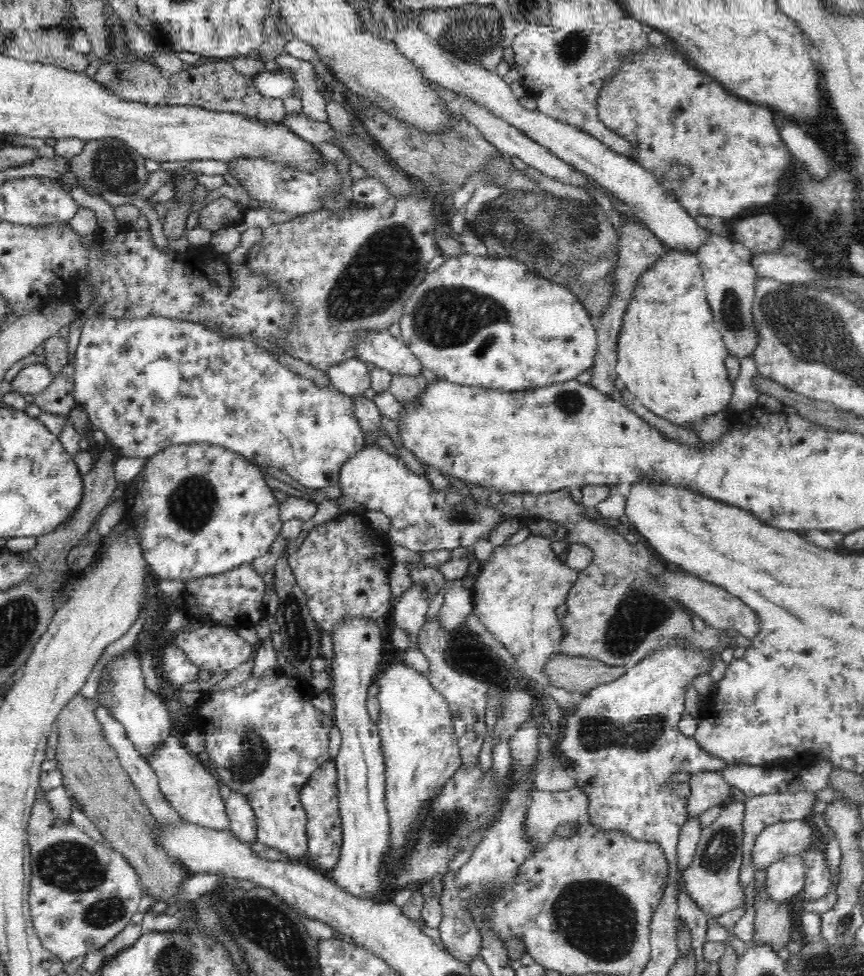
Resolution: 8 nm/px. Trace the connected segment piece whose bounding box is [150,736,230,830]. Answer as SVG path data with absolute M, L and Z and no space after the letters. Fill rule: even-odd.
M173 736L168 738L151 759L150 765L158 775L159 789L163 797L182 819L208 828L230 830L226 792L221 789L220 782L206 770L196 755L187 749L182 738Z

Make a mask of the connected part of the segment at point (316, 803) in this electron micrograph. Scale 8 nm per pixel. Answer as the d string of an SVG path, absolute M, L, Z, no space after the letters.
M328 758L322 766L314 770L307 785L300 790L300 799L309 816L308 855L312 864L323 871L334 869L342 852L343 824L339 811L337 780L336 761Z

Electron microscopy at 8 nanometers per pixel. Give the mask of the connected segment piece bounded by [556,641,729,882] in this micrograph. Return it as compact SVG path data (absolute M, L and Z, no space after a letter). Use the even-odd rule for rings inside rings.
M672 642L662 645L659 649L653 650L650 654L647 654L640 662L637 662L632 668L627 671L610 684L603 684L593 688L588 692L588 696L580 700L578 704L578 710L574 714L564 717L564 729L560 738L556 742L560 754L567 758L570 763L571 772L576 777L576 786L580 789L584 789L588 793L590 799L589 804L589 819L591 823L598 827L600 830L607 830L612 832L615 830L617 833L627 834L635 840L659 842L662 849L664 849L668 863L670 863L670 879L669 882L675 881L676 872L676 855L677 844L679 841L679 834L682 830L682 826L686 824L686 806L688 805L688 798L691 795L691 786L689 782L677 782L672 779L672 775L681 772L687 772L690 774L697 774L704 771L722 771L728 762L725 758L720 758L714 753L700 747L694 737L686 737L680 730L678 722L682 720L686 706L686 693L688 692L688 686L693 685L696 678L704 676L704 674L710 675L712 672L712 666L715 665L715 652L713 650L694 650L690 648L688 642Z

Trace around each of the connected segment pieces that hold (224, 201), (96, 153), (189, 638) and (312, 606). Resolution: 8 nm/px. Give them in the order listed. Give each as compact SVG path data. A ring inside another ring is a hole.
M220 196L202 207L198 214L198 228L217 231L238 224L244 218L248 208L230 200L228 196Z
M101 138L97 141L87 141L78 156L69 159L71 172L77 184L90 196L102 196L106 192L128 196L134 194L139 188L144 188L150 172L144 165L144 156L128 143L117 138Z
M226 623L214 627L203 626L192 630L192 632L179 632L171 641L178 645L195 665L211 672L212 675L238 668L240 664L246 662L252 656L252 652L255 652L257 647L246 642L238 634L237 628Z
M348 515L336 516L333 520L315 526L308 532L298 554L288 556L286 559L293 570L295 580L307 599L310 616L323 631L330 632L333 626L344 615L363 615L377 619L386 616L394 605L394 598L390 589L390 572L394 566L389 550L390 540L386 535L372 535L368 533L372 528L366 516L350 517Z

